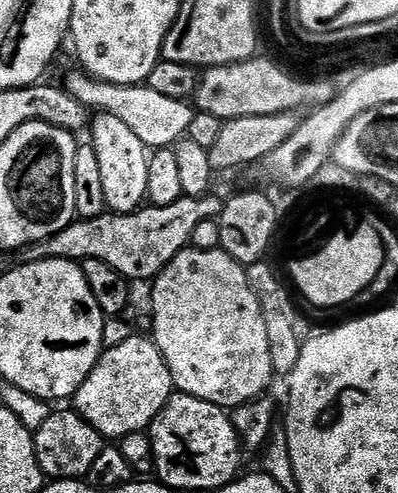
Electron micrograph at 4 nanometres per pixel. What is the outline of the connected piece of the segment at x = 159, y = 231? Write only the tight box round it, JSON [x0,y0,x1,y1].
[21,195,223,283]

